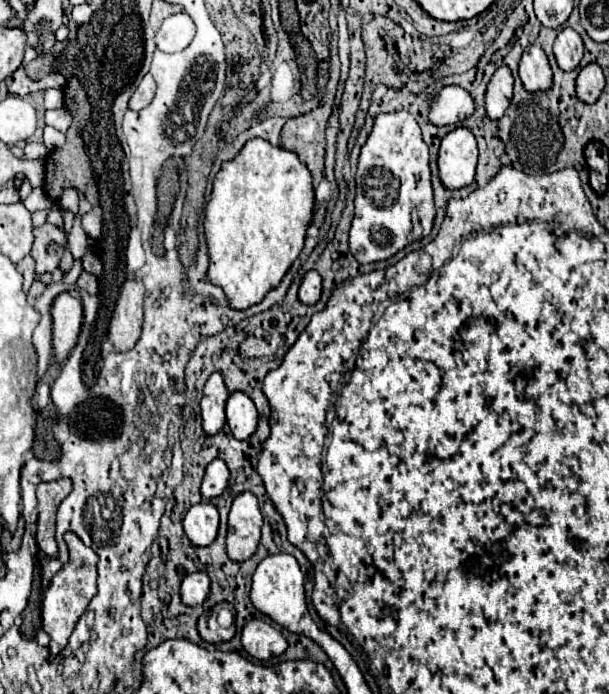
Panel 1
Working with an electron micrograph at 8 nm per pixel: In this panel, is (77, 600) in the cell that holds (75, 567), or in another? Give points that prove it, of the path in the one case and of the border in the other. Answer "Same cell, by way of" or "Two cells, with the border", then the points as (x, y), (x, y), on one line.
Same cell, by way of (69, 583)

